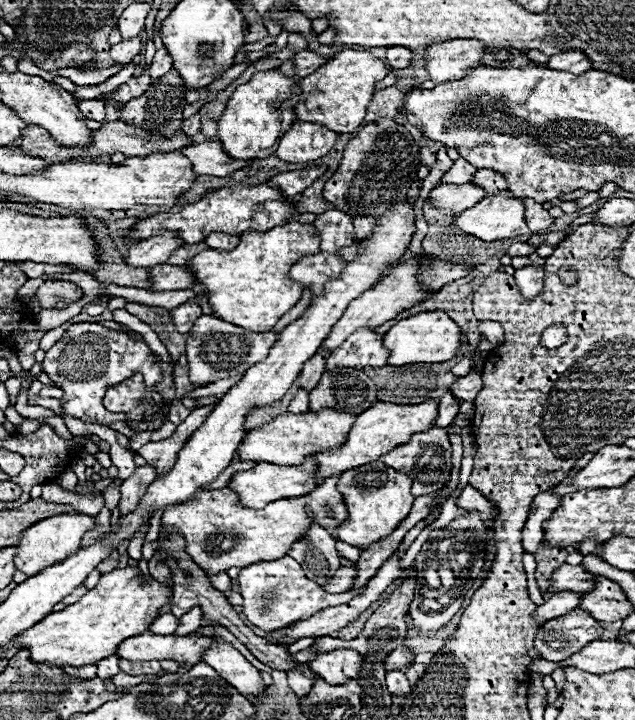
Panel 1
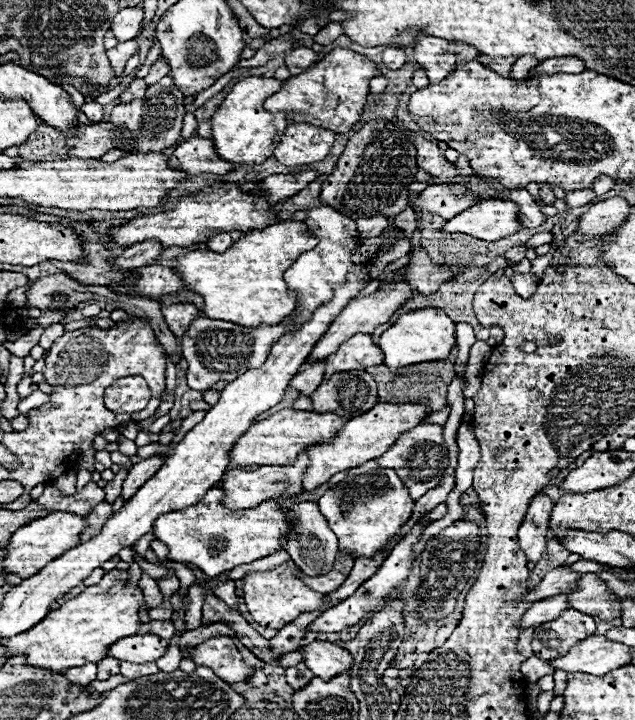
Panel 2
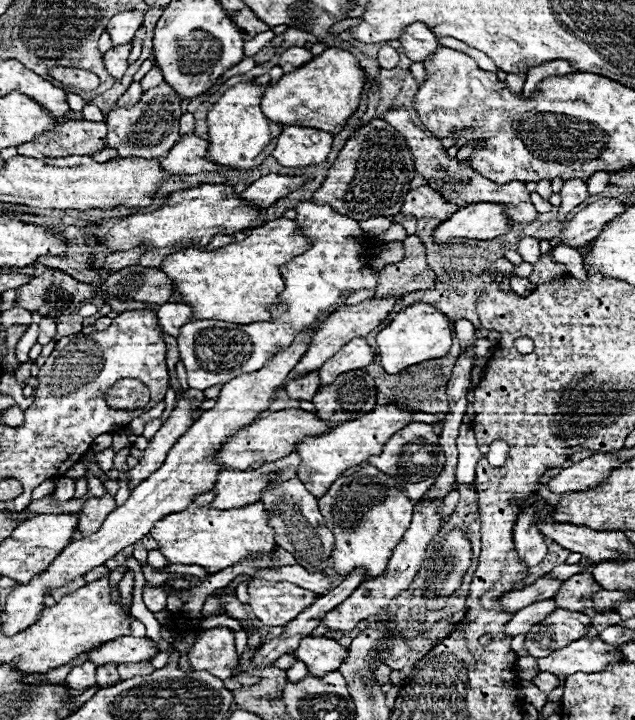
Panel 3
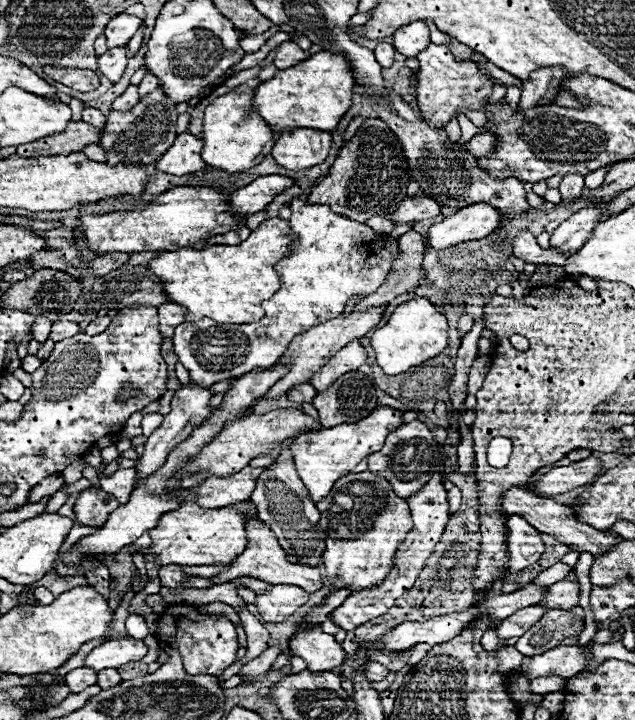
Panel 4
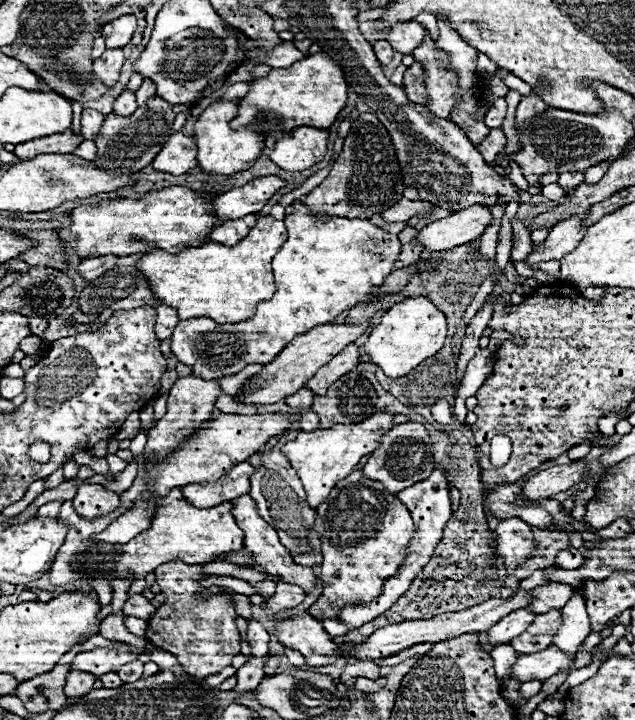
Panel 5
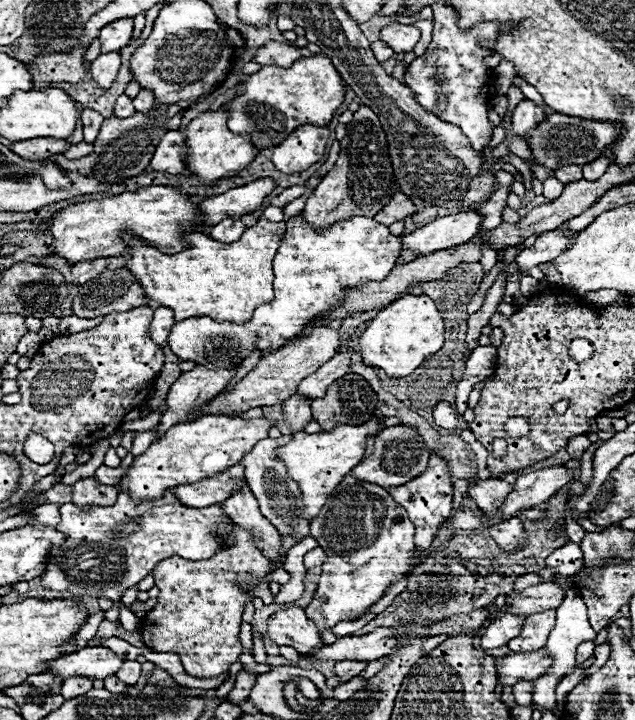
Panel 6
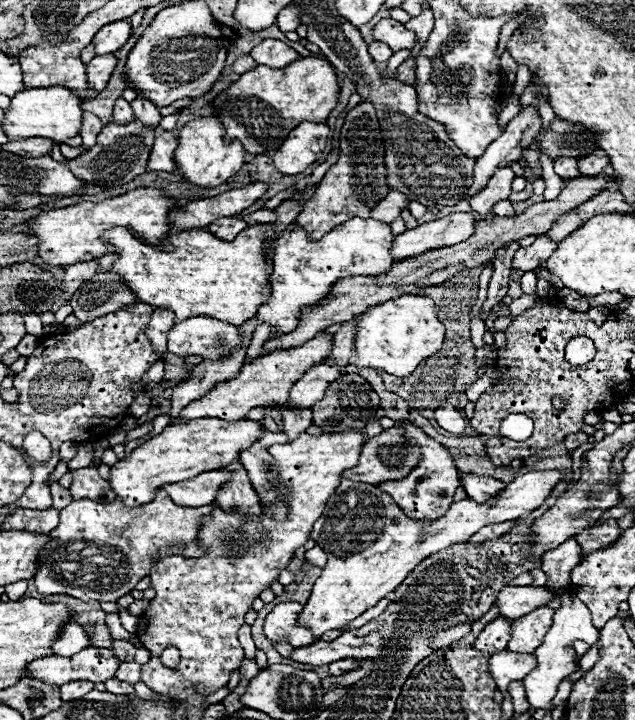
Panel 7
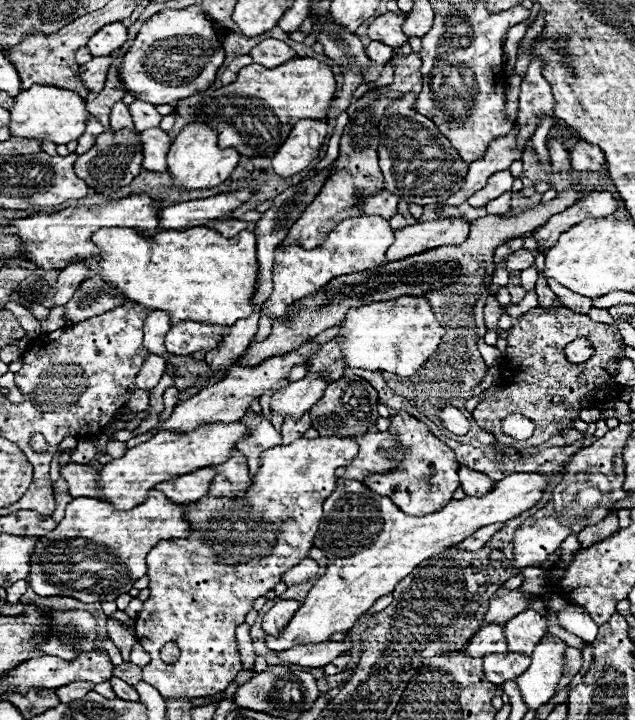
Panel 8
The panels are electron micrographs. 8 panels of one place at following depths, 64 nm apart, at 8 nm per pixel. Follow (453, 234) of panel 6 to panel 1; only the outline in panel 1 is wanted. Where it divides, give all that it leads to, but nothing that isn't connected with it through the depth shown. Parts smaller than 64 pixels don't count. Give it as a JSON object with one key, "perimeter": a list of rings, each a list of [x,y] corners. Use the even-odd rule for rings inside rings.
{"perimeter":[[[504,190],[500,194],[488,194],[482,202],[464,210],[454,224],[484,242],[506,240],[530,234],[524,222],[524,210],[524,202]]]}

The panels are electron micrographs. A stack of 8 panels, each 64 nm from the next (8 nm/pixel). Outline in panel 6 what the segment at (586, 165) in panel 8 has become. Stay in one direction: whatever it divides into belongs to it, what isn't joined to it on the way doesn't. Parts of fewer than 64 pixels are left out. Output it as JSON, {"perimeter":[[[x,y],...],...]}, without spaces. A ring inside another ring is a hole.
{"perimeter":[[[598,158],[596,162],[590,162],[588,166],[582,168],[582,170],[584,170],[584,178],[586,178],[586,180],[600,178],[600,176],[606,172],[608,166],[610,166],[610,158]]]}

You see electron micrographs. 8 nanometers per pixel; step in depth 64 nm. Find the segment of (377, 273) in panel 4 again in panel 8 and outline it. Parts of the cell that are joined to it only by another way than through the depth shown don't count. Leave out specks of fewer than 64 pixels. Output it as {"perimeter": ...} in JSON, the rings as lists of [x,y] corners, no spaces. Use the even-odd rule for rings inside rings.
{"perimeter":[[[356,216],[340,222],[316,250],[302,250],[298,244],[290,244],[284,248],[276,248],[274,260],[274,292],[262,306],[262,314],[268,318],[282,318],[286,314],[286,306],[290,302],[298,302],[298,298],[306,298],[306,294],[314,294],[330,282],[330,278],[354,274],[360,270],[374,270],[386,264],[386,250],[394,242],[394,232],[388,220],[380,216]],[[186,320],[176,324],[166,334],[166,348],[170,354],[176,354],[176,356],[188,356],[200,350],[210,352],[222,344],[222,334],[226,334],[226,330],[228,326]]]}

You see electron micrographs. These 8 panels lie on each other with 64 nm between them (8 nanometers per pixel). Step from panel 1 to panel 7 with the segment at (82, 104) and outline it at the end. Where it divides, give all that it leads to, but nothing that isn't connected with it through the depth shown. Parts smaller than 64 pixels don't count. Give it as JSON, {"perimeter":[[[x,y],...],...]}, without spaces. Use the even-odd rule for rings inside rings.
{"perimeter":[[[82,112],[82,146],[86,146],[86,148],[94,146],[96,136],[102,130],[102,126],[104,124],[102,124],[102,120],[96,114]]]}

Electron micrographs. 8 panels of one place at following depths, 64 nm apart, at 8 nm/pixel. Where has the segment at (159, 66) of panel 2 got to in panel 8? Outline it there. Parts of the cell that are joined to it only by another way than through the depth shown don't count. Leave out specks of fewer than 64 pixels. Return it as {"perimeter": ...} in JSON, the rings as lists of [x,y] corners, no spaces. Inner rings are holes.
{"perimeter":[[[142,100],[132,102],[130,112],[132,112],[132,118],[134,118],[134,126],[140,132],[148,130],[148,128],[156,128],[160,124],[160,120],[162,120],[162,116],[158,114],[156,106],[148,104],[148,102],[142,102]]]}

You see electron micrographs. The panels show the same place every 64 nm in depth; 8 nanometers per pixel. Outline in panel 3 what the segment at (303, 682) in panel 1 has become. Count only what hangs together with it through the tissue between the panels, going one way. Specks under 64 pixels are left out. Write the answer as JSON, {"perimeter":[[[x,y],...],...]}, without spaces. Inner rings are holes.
{"perimeter":[[[298,660],[292,668],[288,668],[286,672],[288,672],[288,682],[300,682],[302,678],[306,678],[306,676],[308,676],[308,669],[304,662],[300,660]]]}

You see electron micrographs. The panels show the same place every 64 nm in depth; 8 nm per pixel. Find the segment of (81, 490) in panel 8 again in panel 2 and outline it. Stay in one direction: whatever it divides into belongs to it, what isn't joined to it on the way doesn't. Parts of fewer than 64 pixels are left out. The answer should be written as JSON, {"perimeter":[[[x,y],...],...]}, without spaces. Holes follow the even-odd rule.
{"perimeter":[[[102,502],[88,516],[84,516],[88,520],[88,528],[80,534],[80,542],[86,542],[86,538],[92,538],[94,534],[98,534],[98,530],[102,530],[102,526],[106,524],[106,518],[110,518],[110,514],[112,514],[112,504]]]}

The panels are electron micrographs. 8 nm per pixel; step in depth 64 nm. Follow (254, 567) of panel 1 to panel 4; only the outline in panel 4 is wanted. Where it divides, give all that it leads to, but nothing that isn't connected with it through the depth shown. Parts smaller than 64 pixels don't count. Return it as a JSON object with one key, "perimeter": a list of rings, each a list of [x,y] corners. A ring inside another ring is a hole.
{"perimeter":[[[276,584],[266,592],[256,592],[256,610],[268,624],[286,622],[300,606],[304,606],[310,594],[298,586]]]}

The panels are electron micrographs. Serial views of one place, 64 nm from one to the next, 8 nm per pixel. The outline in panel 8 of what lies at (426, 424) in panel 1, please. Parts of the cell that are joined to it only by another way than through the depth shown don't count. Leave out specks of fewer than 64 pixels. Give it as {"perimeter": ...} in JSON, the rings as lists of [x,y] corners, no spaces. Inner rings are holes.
{"perimeter":[[[302,436],[292,444],[274,446],[262,454],[262,466],[258,468],[246,498],[226,500],[208,496],[202,498],[202,502],[184,506],[188,510],[186,520],[192,526],[190,538],[158,542],[148,554],[150,598],[144,602],[144,608],[134,624],[138,642],[152,658],[150,664],[142,666],[144,682],[154,686],[164,698],[202,698],[226,690],[226,686],[242,670],[236,646],[236,628],[252,610],[254,600],[272,590],[282,580],[286,570],[300,564],[308,556],[322,518],[322,504],[328,494],[334,492],[334,470],[348,466],[354,458],[354,436]],[[166,642],[176,642],[180,648],[180,660],[176,664],[164,664],[160,660],[160,648]]]}

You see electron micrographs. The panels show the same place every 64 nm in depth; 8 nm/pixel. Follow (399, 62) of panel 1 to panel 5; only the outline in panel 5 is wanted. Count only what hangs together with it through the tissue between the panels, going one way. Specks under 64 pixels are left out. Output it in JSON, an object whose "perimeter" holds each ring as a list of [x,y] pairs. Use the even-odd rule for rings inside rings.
{"perimeter":[[[378,40],[378,42],[374,44],[374,52],[376,52],[376,58],[380,60],[380,64],[390,64],[392,54],[394,54],[392,46],[390,46],[386,40]]]}

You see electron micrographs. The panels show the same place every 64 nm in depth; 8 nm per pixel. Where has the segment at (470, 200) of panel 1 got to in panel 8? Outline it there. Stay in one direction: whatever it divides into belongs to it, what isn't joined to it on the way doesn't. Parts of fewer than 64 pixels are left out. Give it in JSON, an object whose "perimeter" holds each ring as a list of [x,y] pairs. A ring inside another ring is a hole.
{"perimeter":[[[382,190],[378,196],[366,196],[364,198],[362,212],[364,214],[378,214],[380,218],[390,220],[394,214],[398,214],[398,204],[400,202],[402,202],[402,198],[398,198],[396,194],[390,194],[388,190]]]}

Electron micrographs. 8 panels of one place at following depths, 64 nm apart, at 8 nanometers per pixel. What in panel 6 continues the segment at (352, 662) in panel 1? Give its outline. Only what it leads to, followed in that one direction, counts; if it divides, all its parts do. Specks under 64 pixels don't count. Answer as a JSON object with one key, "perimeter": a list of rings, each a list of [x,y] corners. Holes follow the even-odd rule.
{"perimeter":[[[298,606],[272,614],[268,620],[268,636],[278,646],[292,646],[300,654],[314,654],[314,650],[326,646],[314,622],[310,622],[304,608]]]}

